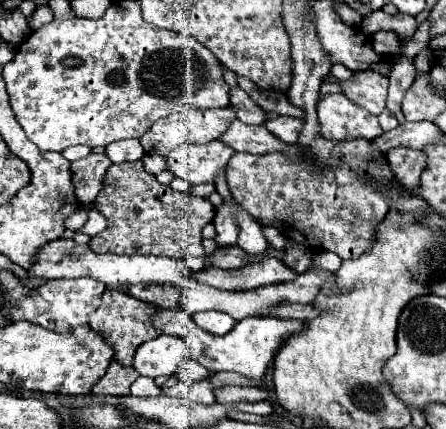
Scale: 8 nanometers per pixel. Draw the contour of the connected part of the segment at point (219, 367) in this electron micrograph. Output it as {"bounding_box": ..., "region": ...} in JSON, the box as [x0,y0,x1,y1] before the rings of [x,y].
{"bounding_box":[153,307,303,379],"region":[[[157,307],[157,311],[153,315],[155,315],[153,325],[157,327],[157,331],[161,331],[165,335],[177,335],[187,341],[189,359],[201,363],[203,367],[207,367],[213,373],[235,371],[249,379],[261,379],[267,365],[271,363],[277,347],[283,343],[283,339],[291,333],[297,333],[297,329],[303,327],[301,321],[287,321],[287,319],[273,319],[273,317],[247,317],[243,321],[239,321],[235,325],[235,329],[229,331],[227,335],[211,335],[211,333],[203,331],[201,327],[197,327],[193,317],[185,315],[185,311],[181,311],[181,309],[171,311],[171,309]]]}

